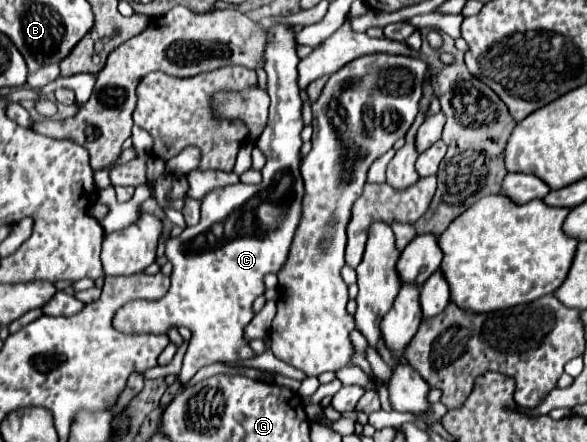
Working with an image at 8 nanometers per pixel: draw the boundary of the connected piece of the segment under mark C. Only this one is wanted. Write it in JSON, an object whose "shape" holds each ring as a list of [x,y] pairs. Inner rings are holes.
{"shape":[[[275,24],[269,28],[265,48],[265,72],[269,76],[269,122],[257,140],[267,156],[263,180],[259,184],[243,184],[215,188],[201,198],[201,220],[197,226],[185,228],[179,240],[170,236],[165,242],[165,256],[173,264],[171,288],[155,302],[127,302],[117,310],[113,326],[127,334],[167,334],[177,348],[183,344],[177,328],[185,326],[193,332],[187,358],[177,376],[179,384],[213,362],[247,360],[256,354],[247,342],[265,338],[275,316],[275,300],[267,300],[263,310],[255,316],[253,302],[263,294],[263,276],[279,272],[285,264],[291,240],[301,218],[303,180],[299,174],[301,148],[301,98],[297,84],[297,44],[293,40],[293,26]],[[173,328],[173,330],[171,330]],[[245,328],[245,340],[243,340]]]}

